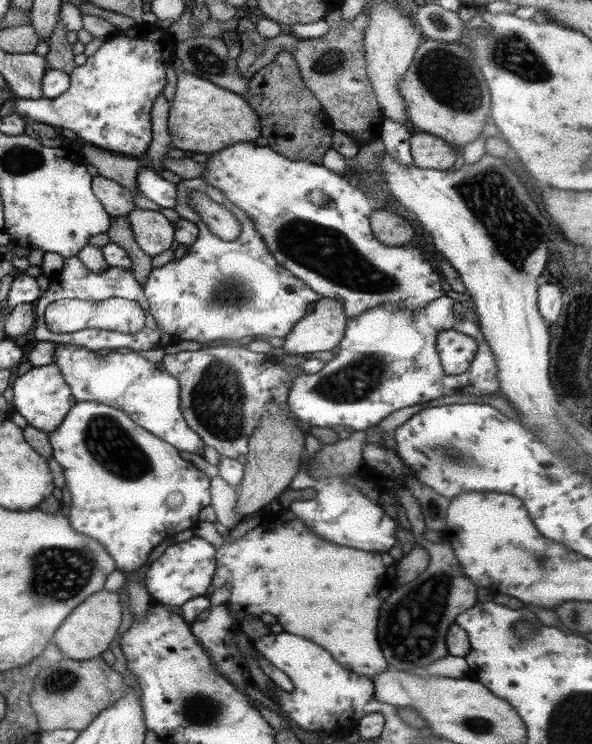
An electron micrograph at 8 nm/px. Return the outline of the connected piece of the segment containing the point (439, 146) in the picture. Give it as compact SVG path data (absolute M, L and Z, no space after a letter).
M429 133L410 134L412 164L417 168L449 169L455 159L454 151L454 146Z

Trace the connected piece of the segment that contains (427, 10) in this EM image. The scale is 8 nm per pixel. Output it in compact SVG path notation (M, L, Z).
M428 2L416 12L416 26L427 38L457 42L461 36L461 30L465 28L465 23L457 17L456 12L449 12L435 2Z

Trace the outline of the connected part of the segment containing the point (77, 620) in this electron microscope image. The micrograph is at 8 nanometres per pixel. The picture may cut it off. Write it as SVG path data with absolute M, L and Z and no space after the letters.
M102 588L78 604L63 620L59 630L53 635L53 642L64 654L65 659L75 661L96 659L103 650L107 649L109 642L117 636L117 628L121 622L121 604L117 595L118 592L114 593Z

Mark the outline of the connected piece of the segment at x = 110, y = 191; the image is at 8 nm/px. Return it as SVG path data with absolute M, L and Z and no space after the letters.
M97 175L92 177L90 188L95 199L102 204L102 208L110 218L125 218L135 208L131 194L113 180Z

